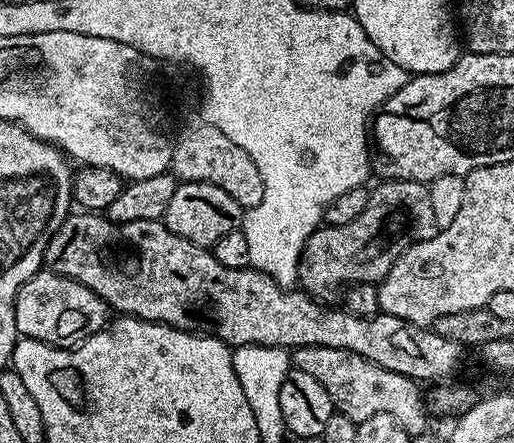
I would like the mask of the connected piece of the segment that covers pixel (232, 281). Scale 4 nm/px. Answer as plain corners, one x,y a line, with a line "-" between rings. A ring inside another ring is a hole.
87,210
77,211
69,214
62,226
58,226
54,238
50,238
44,251
44,264
49,272
57,272
59,276
74,278
74,282
90,286
108,303
109,309
116,311
117,308
117,313
135,316
137,320
152,320
155,324
169,324
172,328
183,328
186,332
215,336
229,346
261,344
267,348
291,350
307,344
321,344
345,348
386,370
394,370
417,382
444,382
455,377
452,375
459,370
460,359
466,355
462,345
450,342
450,338
442,338
435,327
406,322
385,312
375,316
358,316
343,307
327,308
324,302
309,293
283,288
274,282
274,278
254,267
222,266
222,262
218,262
209,249
186,238
178,238
178,234
166,227
163,220
114,224
107,215

